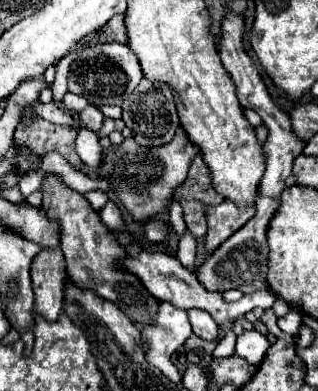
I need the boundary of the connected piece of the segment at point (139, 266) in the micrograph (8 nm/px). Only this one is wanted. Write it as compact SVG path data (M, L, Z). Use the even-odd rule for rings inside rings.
M140 251L138 255L126 255L126 259L122 259L122 269L128 269L130 273L134 273L142 285L148 289L148 293L152 297L156 297L158 301L168 301L180 309L190 309L190 307L200 307L206 309L216 323L224 323L226 319L234 319L238 315L244 315L248 311L252 311L254 307L262 307L262 309L270 309L272 303L276 301L274 293L270 289L260 289L254 291L250 295L244 295L240 301L236 303L226 303L222 299L220 293L212 293L206 291L200 281L196 279L194 273L190 273L186 267L182 267L182 263L176 257L170 257L168 253L148 253L148 251Z

